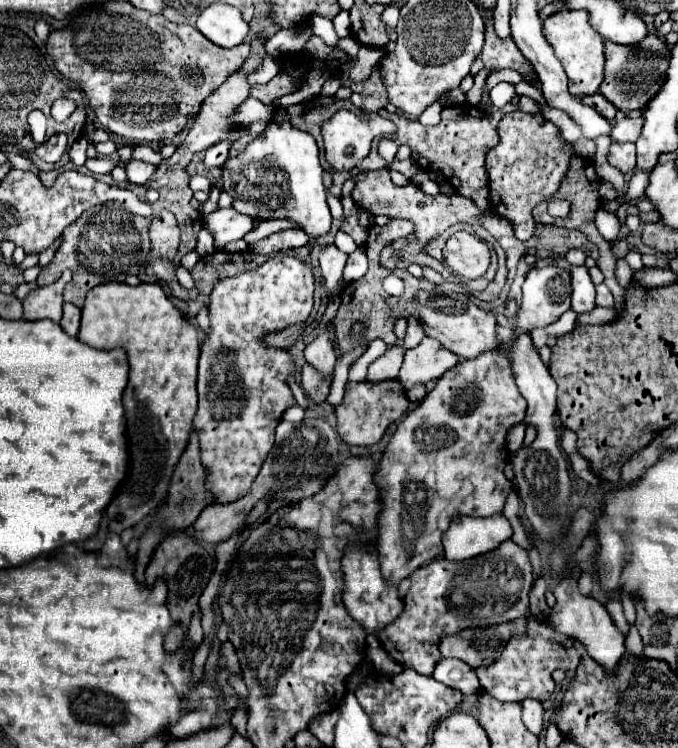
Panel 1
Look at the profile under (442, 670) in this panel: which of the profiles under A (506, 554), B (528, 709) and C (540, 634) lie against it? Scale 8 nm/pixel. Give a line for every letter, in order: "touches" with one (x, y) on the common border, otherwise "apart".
A: touches (434, 665)
B: apart
C: touches (478, 680)

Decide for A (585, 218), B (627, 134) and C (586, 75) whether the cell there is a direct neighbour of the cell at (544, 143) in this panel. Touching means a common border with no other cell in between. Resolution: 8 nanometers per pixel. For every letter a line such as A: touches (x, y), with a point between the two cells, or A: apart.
A: touches (565, 174)
B: apart
C: apart

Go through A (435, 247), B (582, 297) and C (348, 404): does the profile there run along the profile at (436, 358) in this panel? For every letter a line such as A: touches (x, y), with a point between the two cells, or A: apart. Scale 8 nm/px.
A: apart
B: apart
C: touches (400, 384)

